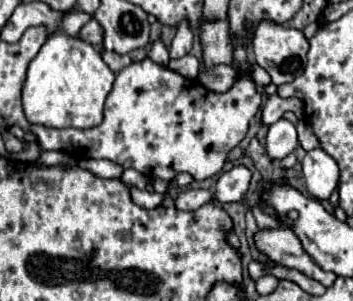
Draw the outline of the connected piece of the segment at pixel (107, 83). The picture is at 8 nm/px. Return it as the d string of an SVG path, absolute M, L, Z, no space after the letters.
M55 32L31 60L23 84L23 110L29 124L51 128L93 128L103 122L103 104L113 90L115 74L87 42Z

